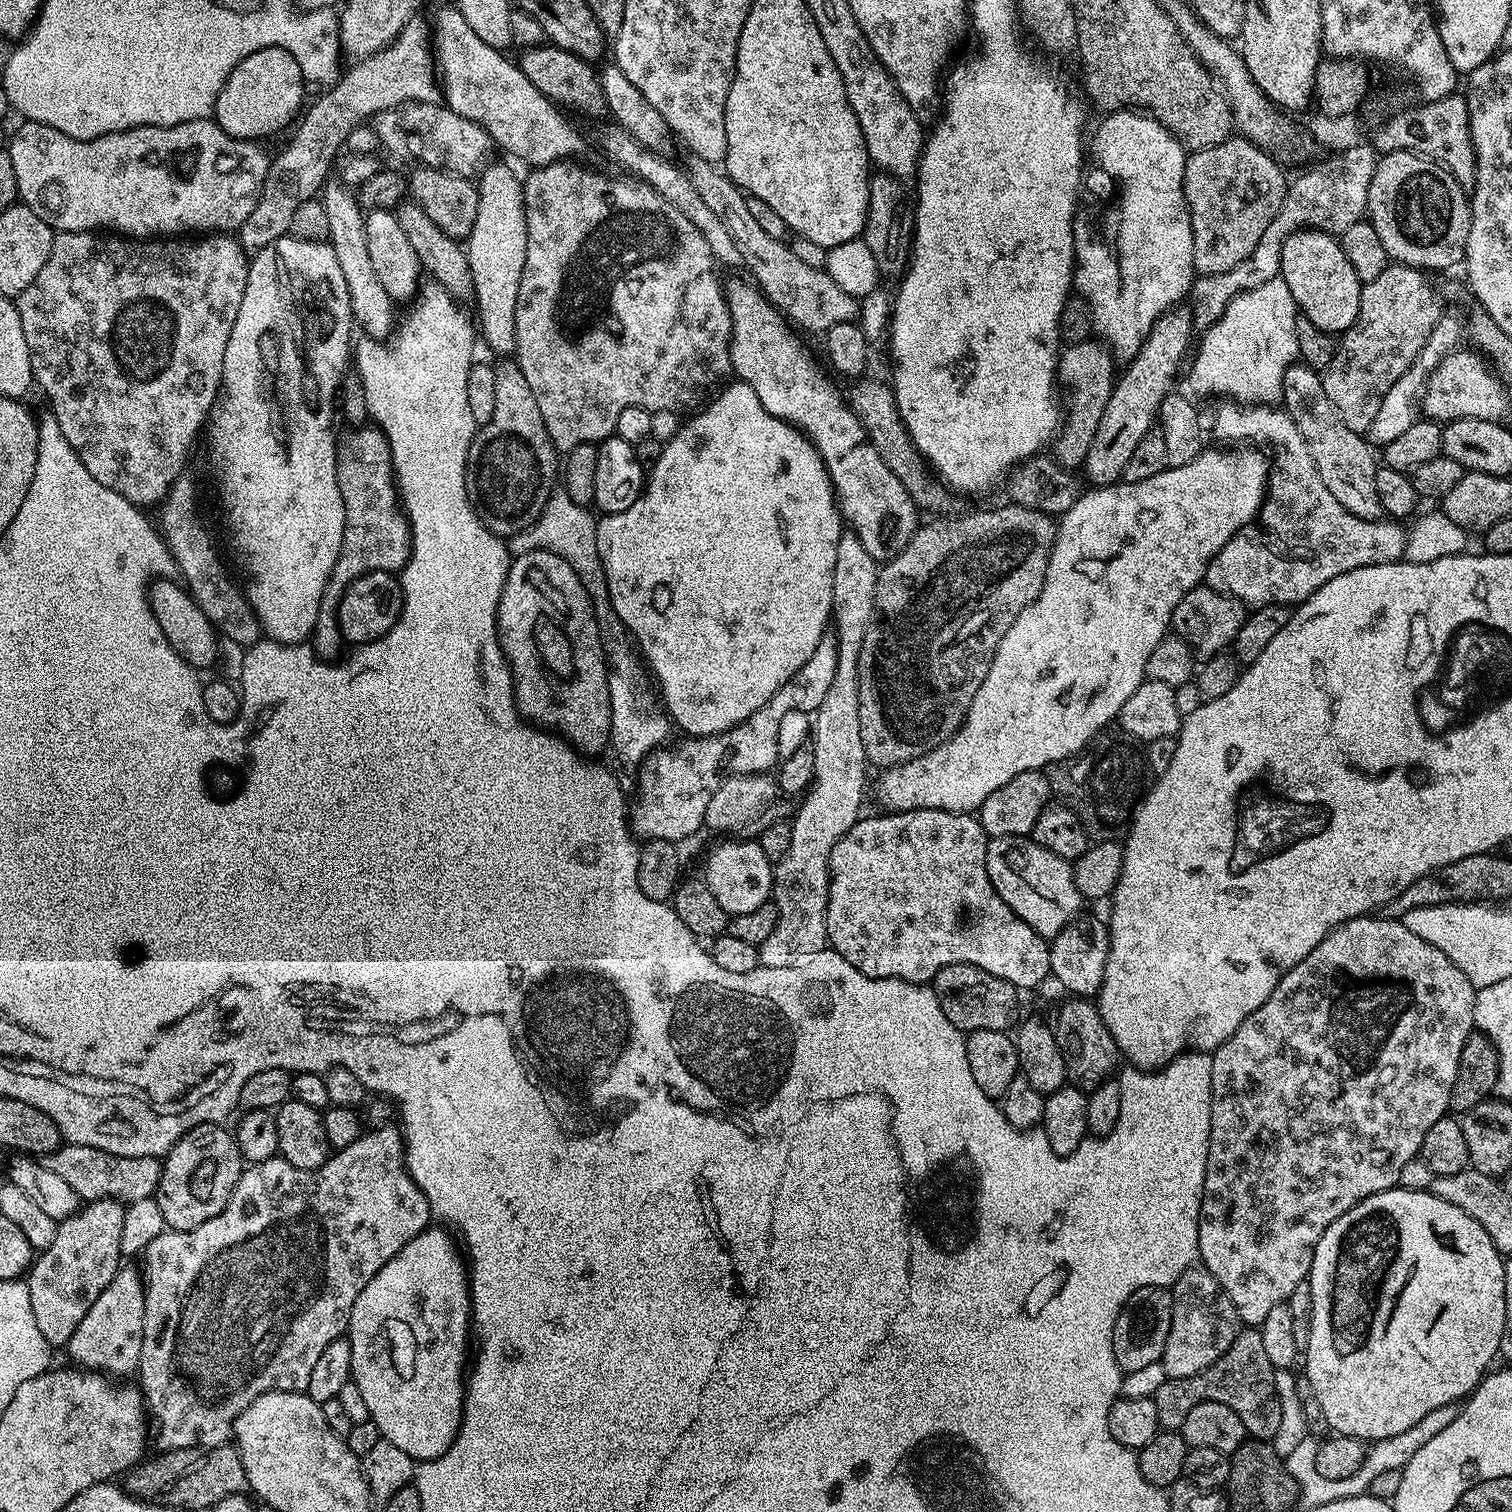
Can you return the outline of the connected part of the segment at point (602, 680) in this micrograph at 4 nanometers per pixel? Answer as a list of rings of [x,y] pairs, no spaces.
[[[539,548],[533,552],[527,552],[515,557],[509,563],[508,577],[502,590],[502,598],[498,602],[496,611],[496,633],[500,639],[500,648],[508,659],[508,668],[512,672],[512,695],[516,698],[516,709],[520,711],[525,720],[545,729],[555,730],[563,736],[577,752],[588,758],[599,757],[603,748],[610,744],[610,690],[608,689],[608,663],[604,660],[604,647],[600,641],[600,631],[596,625],[596,615],[592,609],[590,598],[574,570],[570,570],[570,562],[566,562],[558,554],[547,552]]]

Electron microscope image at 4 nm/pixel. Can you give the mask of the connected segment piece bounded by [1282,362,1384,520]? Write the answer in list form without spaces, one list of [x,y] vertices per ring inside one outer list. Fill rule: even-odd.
[[[1303,362],[1291,364],[1284,375],[1282,408],[1292,417],[1302,438],[1306,438],[1310,454],[1314,454],[1314,466],[1318,466],[1318,474],[1322,474],[1322,482],[1330,489],[1330,494],[1334,494],[1334,498],[1358,518],[1381,519],[1384,507],[1378,502],[1378,490],[1374,490],[1374,469],[1378,460],[1372,457],[1374,452],[1367,439],[1350,430],[1350,426],[1342,422],[1338,410],[1334,410],[1334,402],[1330,402],[1326,394],[1321,373]]]

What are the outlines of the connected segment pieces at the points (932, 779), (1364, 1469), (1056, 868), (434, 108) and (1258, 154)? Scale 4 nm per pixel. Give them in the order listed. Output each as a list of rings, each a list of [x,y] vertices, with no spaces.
[[[1236,446],[1231,450],[1224,450],[1228,452],[1210,448],[1202,450],[1190,462],[1182,466],[1170,466],[1162,470],[1162,474],[1154,474],[1154,478],[1146,478],[1143,482],[1129,484],[1117,482],[1092,486],[1081,491],[1078,502],[1074,502],[1074,506],[1070,506],[1070,510],[1066,510],[1063,516],[1059,517],[1056,541],[1052,547],[1050,562],[1046,566],[1046,582],[1042,586],[1042,594],[1038,594],[1036,601],[1026,606],[1026,610],[1022,610],[1018,618],[1014,618],[1010,630],[1006,630],[1002,642],[998,642],[990,674],[986,674],[986,682],[978,686],[978,694],[974,694],[974,702],[966,718],[961,722],[959,730],[942,746],[930,750],[924,756],[919,756],[917,760],[898,764],[879,773],[880,781],[876,784],[876,796],[884,807],[881,809],[888,812],[909,812],[915,808],[933,808],[943,812],[975,813],[982,806],[982,802],[986,802],[986,798],[990,798],[990,794],[998,790],[998,786],[1006,786],[1010,778],[1023,772],[1044,770],[1059,760],[1077,755],[1091,742],[1093,736],[1107,729],[1111,725],[1108,723],[1111,720],[1113,723],[1119,717],[1126,698],[1130,698],[1130,694],[1134,694],[1134,690],[1138,690],[1138,686],[1146,679],[1144,674],[1146,662],[1150,662],[1154,646],[1158,646],[1158,642],[1162,642],[1164,637],[1169,635],[1174,606],[1178,606],[1178,602],[1182,602],[1182,598],[1186,598],[1190,590],[1201,587],[1206,570],[1218,554],[1218,550],[1222,550],[1222,546],[1226,546],[1226,542],[1230,542],[1230,538],[1234,538],[1238,530],[1253,523],[1259,517],[1260,507],[1264,505],[1264,497],[1268,491],[1269,457],[1252,446]]]
[[[1447,1404],[1438,1410],[1430,1410],[1430,1414],[1426,1414],[1426,1418],[1422,1418],[1419,1422],[1414,1422],[1414,1426],[1410,1426],[1410,1430],[1402,1430],[1402,1434],[1394,1434],[1394,1438],[1382,1438],[1375,1441],[1367,1449],[1362,1466],[1358,1466],[1358,1470],[1354,1474],[1350,1474],[1350,1478],[1322,1478],[1322,1474],[1318,1474],[1316,1465],[1317,1437],[1311,1434],[1301,1435],[1304,1437],[1289,1450],[1288,1456],[1286,1452],[1288,1473],[1296,1479],[1298,1485],[1299,1507],[1315,1510],[1318,1506],[1329,1504],[1335,1500],[1365,1495],[1370,1482],[1374,1482],[1375,1476],[1386,1470],[1402,1470],[1406,1466],[1406,1462],[1410,1462],[1410,1458],[1414,1458],[1414,1454],[1418,1454],[1418,1450],[1422,1450],[1422,1446],[1426,1446],[1426,1442],[1430,1442],[1430,1438],[1434,1438],[1434,1434],[1446,1430],[1446,1426],[1450,1426],[1450,1422],[1454,1422],[1457,1411],[1456,1404]]]
[[[1027,836],[991,837],[986,846],[986,874],[990,874],[998,898],[1002,898],[1026,926],[1045,938],[1063,932],[1081,915],[1080,907],[1086,904],[1072,877],[1072,864]]]
[[[443,102],[434,104],[404,104],[401,108],[390,108],[387,112],[379,112],[370,126],[378,134],[383,151],[393,152],[404,160],[416,160],[417,165],[426,168],[442,168],[445,172],[453,172],[455,176],[472,178],[489,163],[488,155],[494,152],[492,139],[470,118],[462,118],[462,114],[454,114]]]
[[[1233,134],[1221,144],[1203,148],[1188,156],[1184,171],[1184,197],[1194,234],[1194,266],[1200,276],[1234,270],[1238,262],[1250,258],[1254,246],[1258,246],[1258,238],[1262,238],[1266,226],[1274,222],[1289,186],[1289,181],[1284,180],[1284,172],[1279,167],[1283,168],[1257,144],[1251,144],[1239,134]]]

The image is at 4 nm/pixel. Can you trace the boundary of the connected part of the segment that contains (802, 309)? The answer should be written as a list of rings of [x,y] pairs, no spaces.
[[[694,155],[687,157],[686,171],[694,190],[722,218],[726,230],[730,230],[730,238],[734,238],[734,246],[742,253],[742,265],[752,271],[751,279],[755,281],[768,301],[780,311],[797,329],[805,328],[808,332],[823,334],[830,326],[838,326],[838,322],[850,322],[860,315],[860,300],[846,294],[834,278],[830,278],[827,270],[806,266],[794,254],[794,250],[785,241],[770,238],[758,226],[757,219],[746,210],[746,196],[740,187],[724,171],[723,167],[706,162]]]

